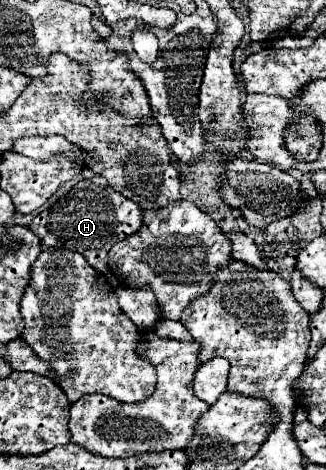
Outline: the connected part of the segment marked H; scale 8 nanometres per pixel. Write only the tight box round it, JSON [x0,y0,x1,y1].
[31,174,143,274]

